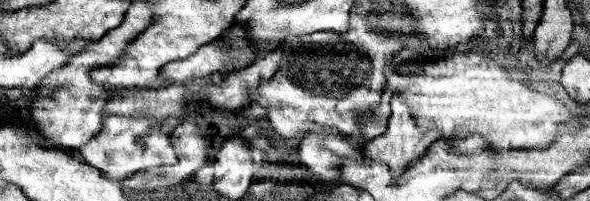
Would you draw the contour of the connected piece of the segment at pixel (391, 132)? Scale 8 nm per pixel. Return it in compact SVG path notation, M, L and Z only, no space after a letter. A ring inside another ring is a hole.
M393 95L391 97L391 117L389 117L389 125L387 131L381 137L375 137L371 141L365 143L363 155L381 163L387 163L389 169L393 171L393 175L397 175L397 171L405 171L405 163L411 163L413 159L419 159L421 155L425 155L427 147L437 139L435 131L423 131L417 125L417 119L411 115L409 105L405 103L403 95Z

